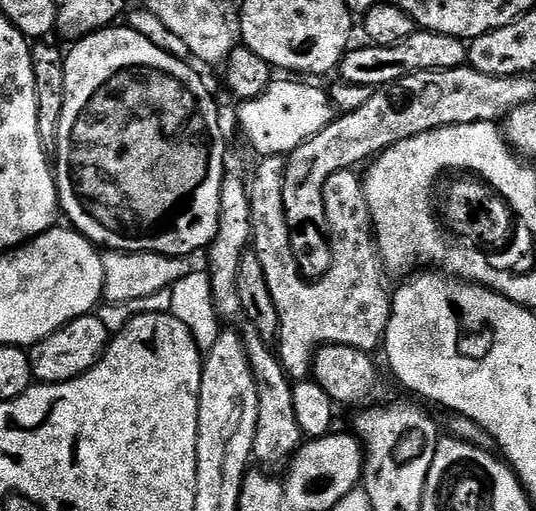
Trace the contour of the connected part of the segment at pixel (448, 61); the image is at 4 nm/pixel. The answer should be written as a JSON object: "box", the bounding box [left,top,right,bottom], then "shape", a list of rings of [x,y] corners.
{"box":[337,31,468,87],"shape":[[[417,31],[409,35],[409,39],[389,47],[370,43],[364,46],[364,49],[348,48],[337,68],[338,75],[343,76],[351,85],[382,87],[408,77],[411,73],[424,73],[434,69],[461,69],[467,65],[468,42],[453,35]]]}

